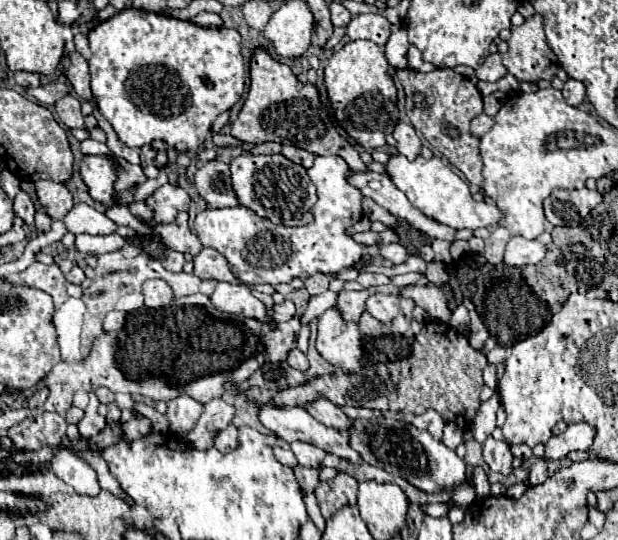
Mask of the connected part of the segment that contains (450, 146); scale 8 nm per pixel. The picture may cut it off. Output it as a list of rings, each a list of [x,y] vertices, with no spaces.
[[[397,69],[395,77],[401,79],[405,89],[405,111],[411,125],[435,147],[439,149],[451,165],[455,165],[473,185],[483,183],[483,161],[479,157],[479,137],[471,135],[469,123],[473,117],[483,113],[483,101],[479,89],[463,75],[453,69],[433,69],[431,73],[421,73],[413,69]]]

